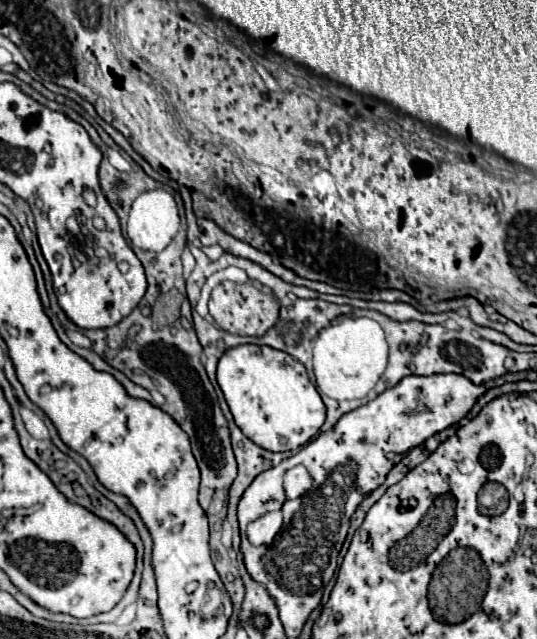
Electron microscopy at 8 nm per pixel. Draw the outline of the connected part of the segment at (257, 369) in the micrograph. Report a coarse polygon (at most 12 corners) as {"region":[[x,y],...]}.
{"region":[[243,344],[217,364],[241,432],[271,452],[319,432],[305,366]]}

